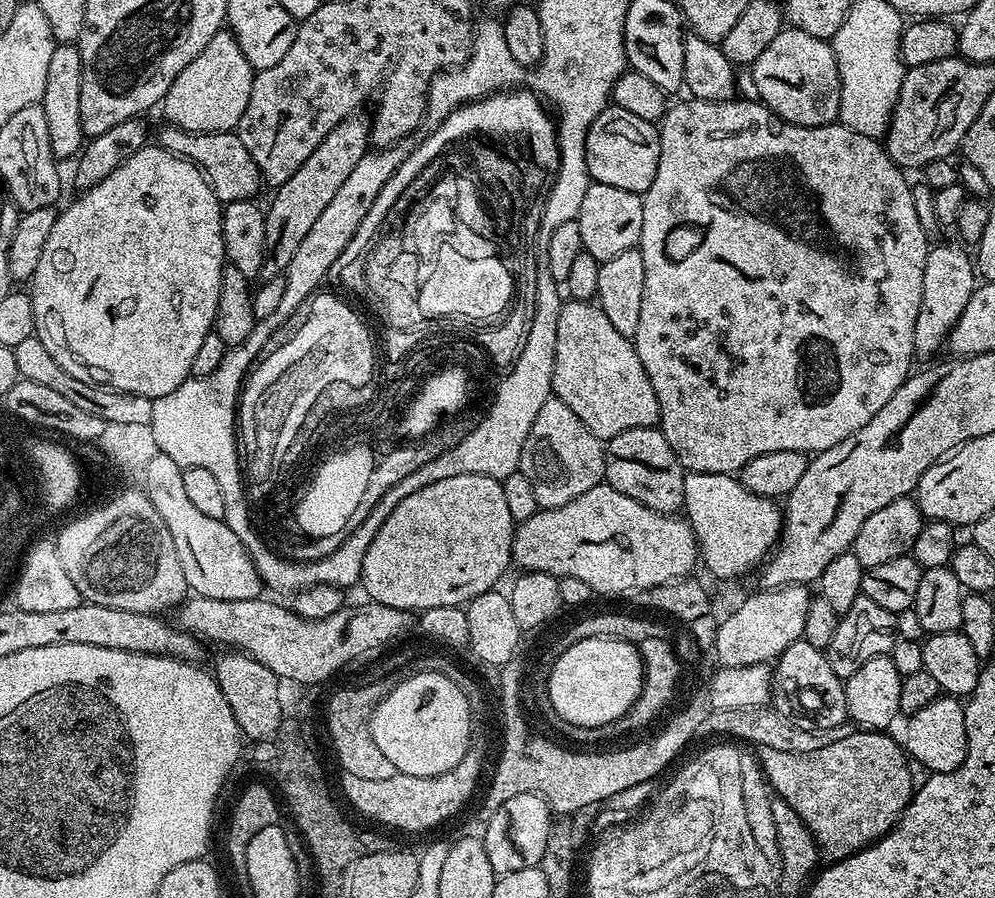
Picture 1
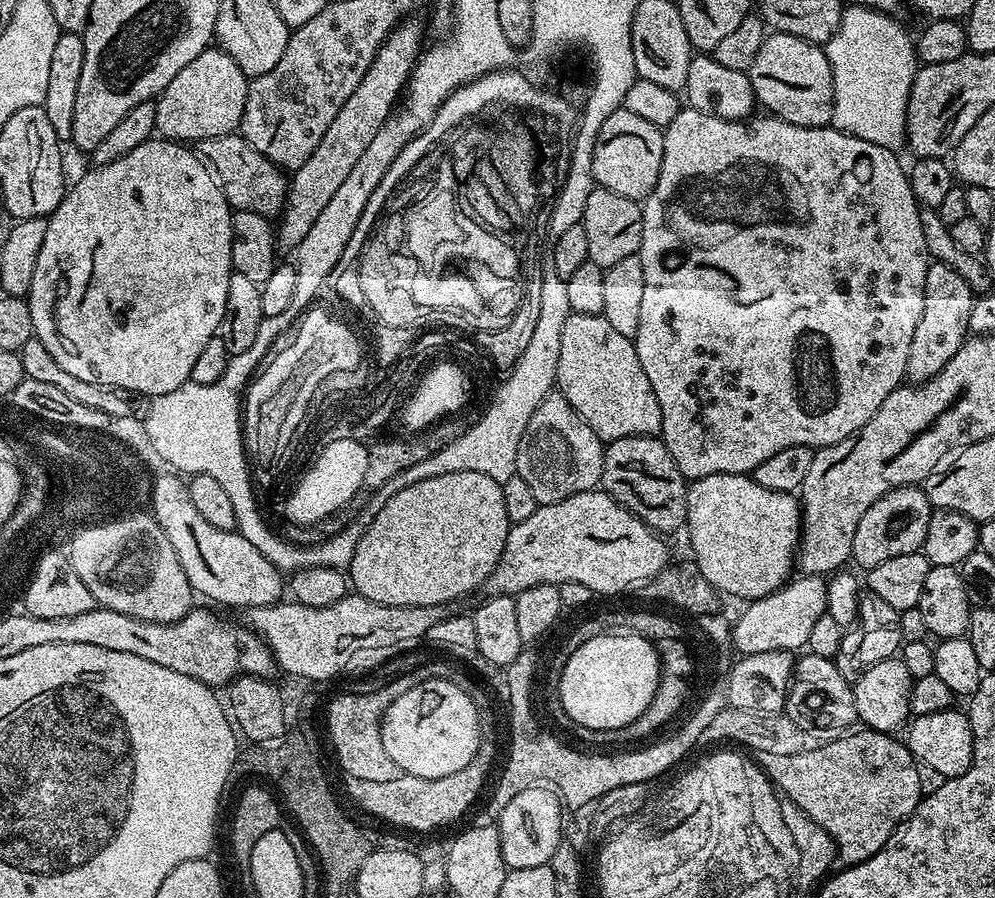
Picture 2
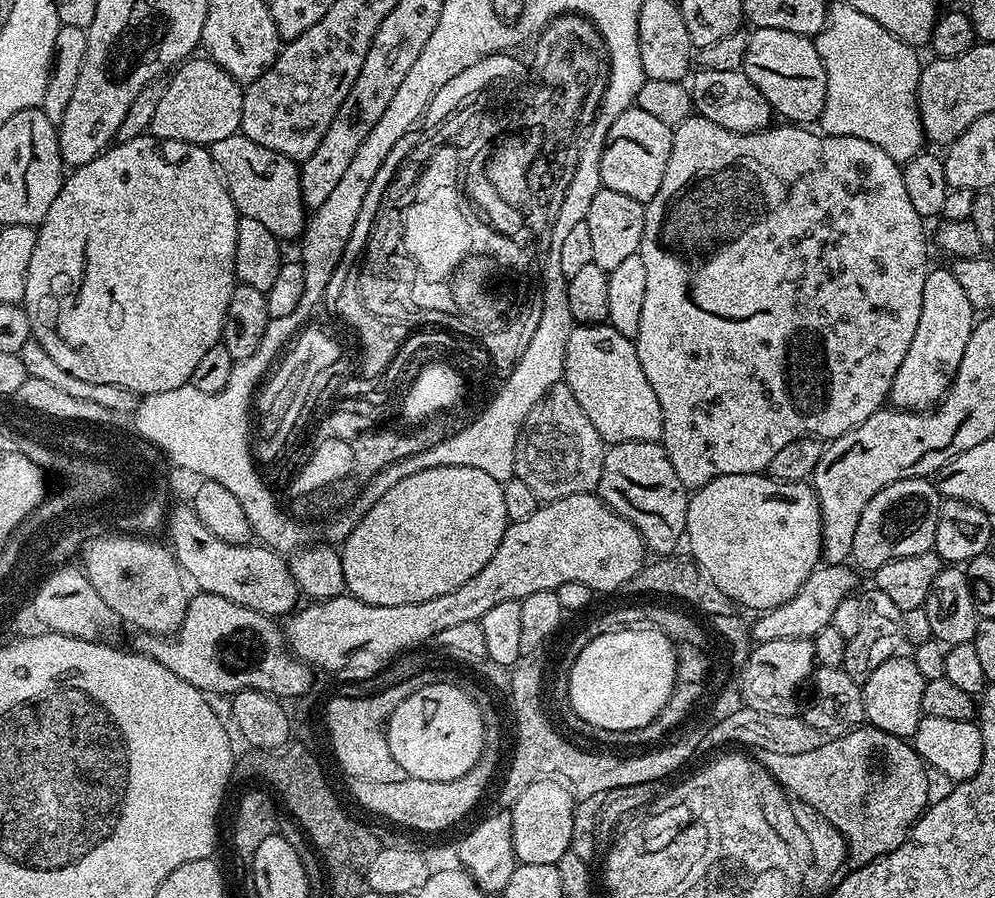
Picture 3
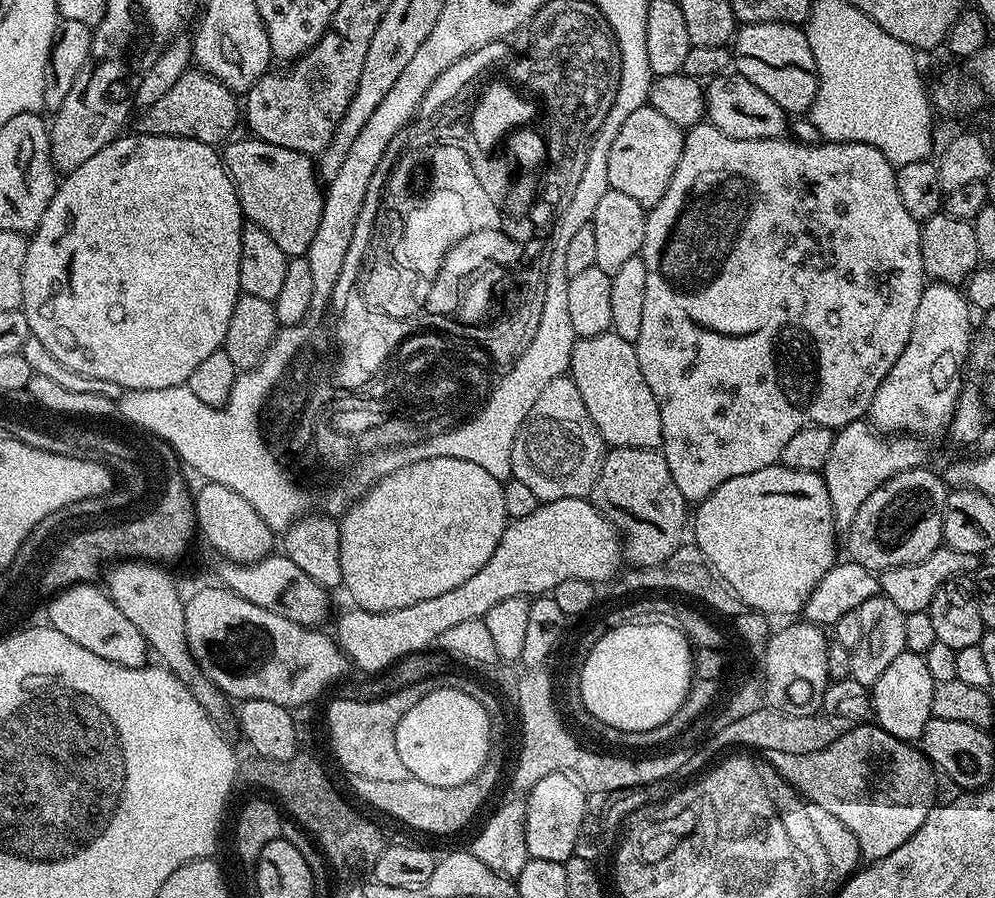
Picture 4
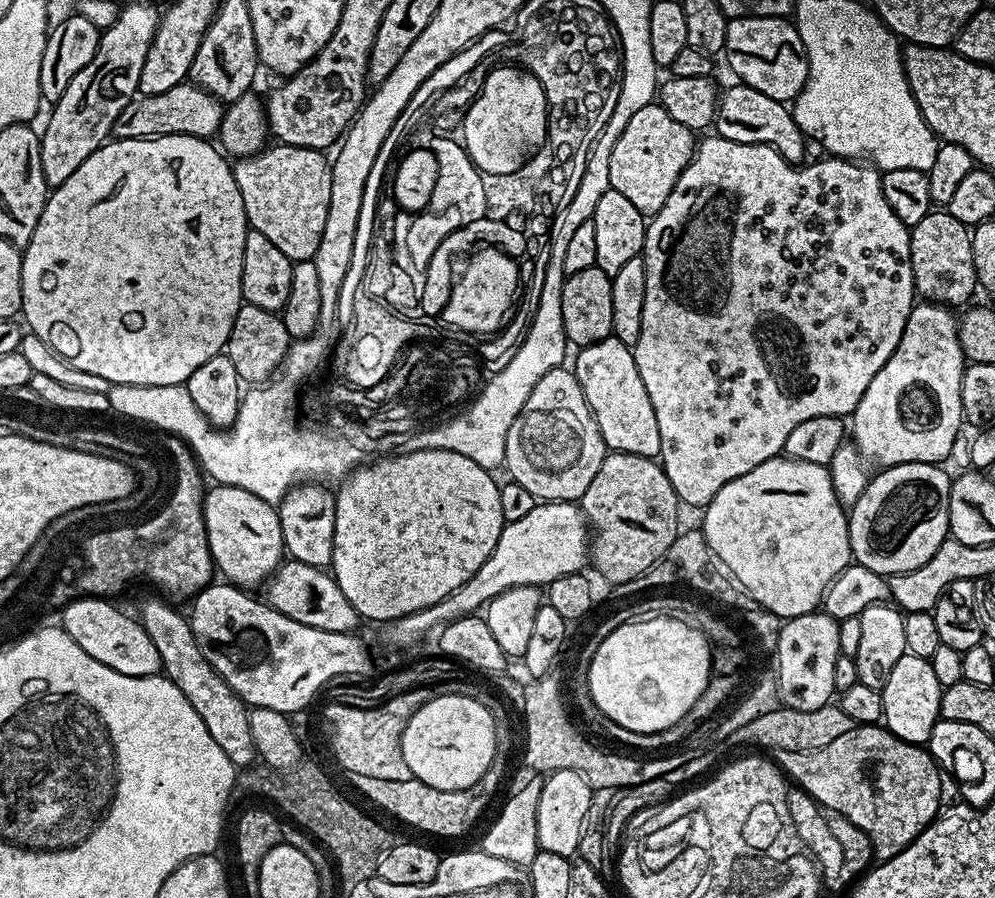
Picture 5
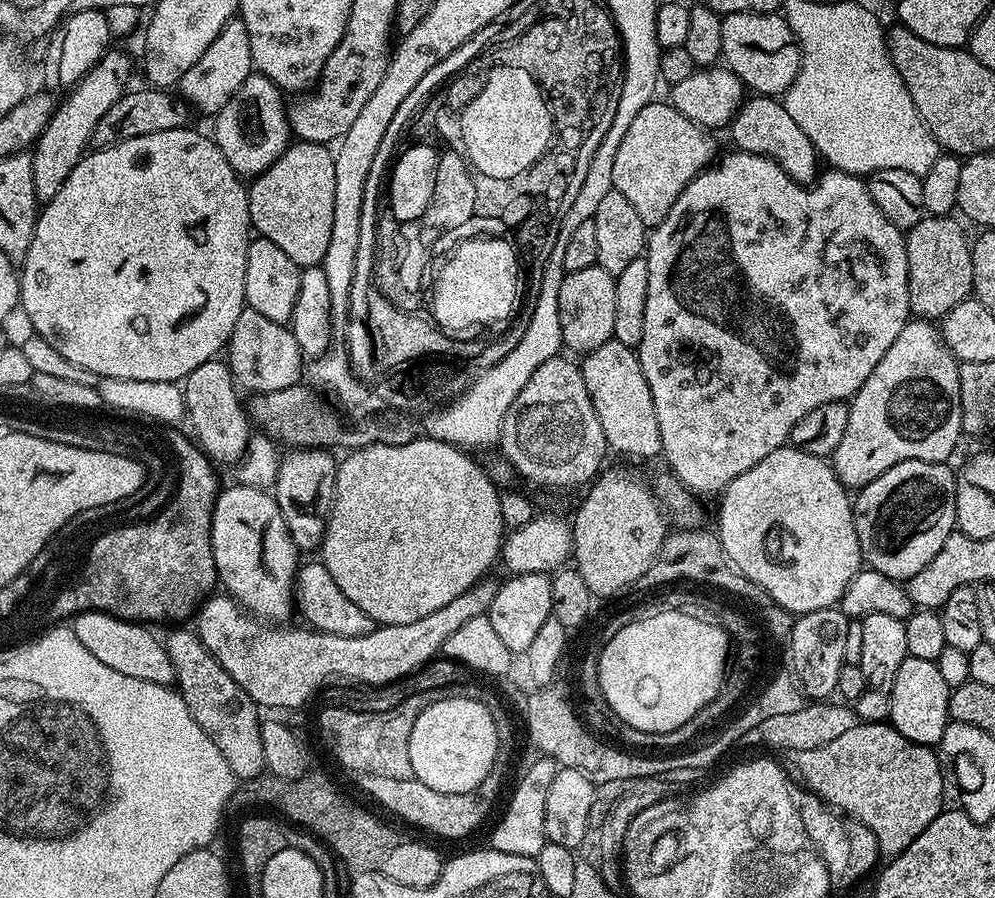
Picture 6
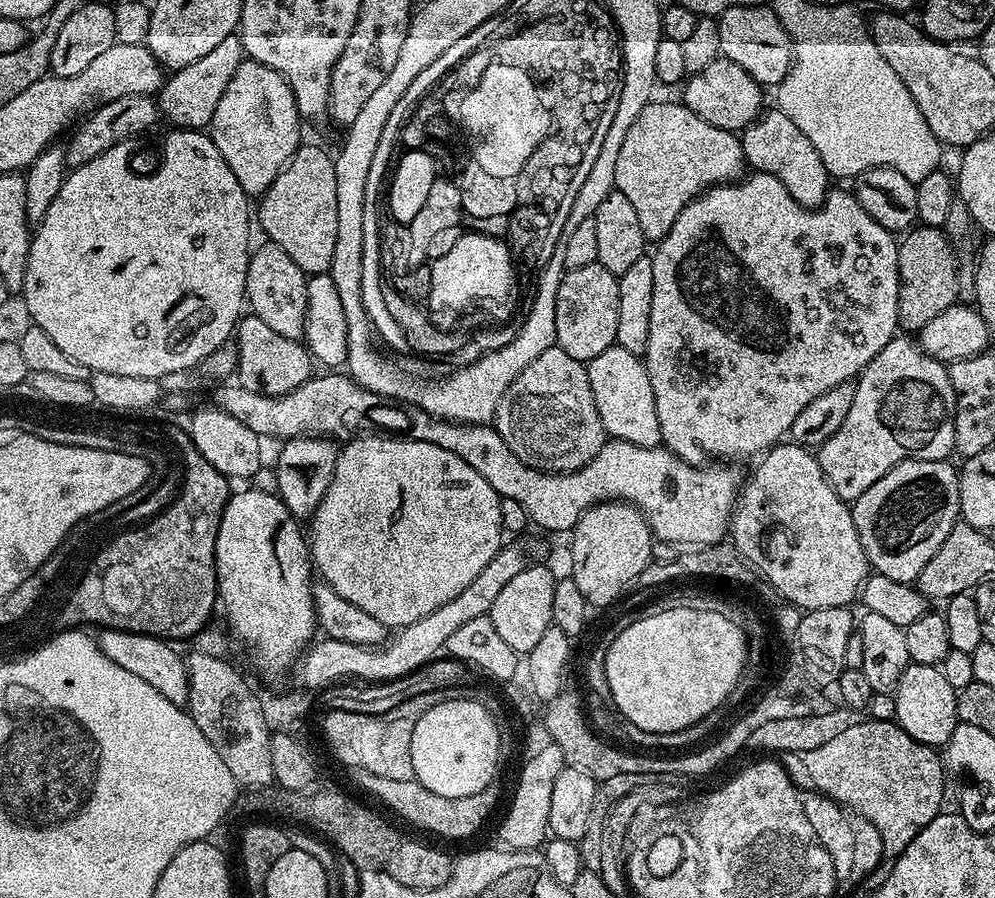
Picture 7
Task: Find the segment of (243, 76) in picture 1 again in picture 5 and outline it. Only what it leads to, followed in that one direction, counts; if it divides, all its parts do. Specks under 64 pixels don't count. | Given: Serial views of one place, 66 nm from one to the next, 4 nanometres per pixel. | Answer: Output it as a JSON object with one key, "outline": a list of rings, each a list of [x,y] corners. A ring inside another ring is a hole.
{"outline":[[[185,82],[166,90],[166,94],[137,95],[122,110],[122,114],[118,114],[118,122],[114,122],[112,127],[112,136],[118,140],[170,134],[212,138],[220,131],[224,110],[225,105],[218,97],[212,96],[196,83]]]}

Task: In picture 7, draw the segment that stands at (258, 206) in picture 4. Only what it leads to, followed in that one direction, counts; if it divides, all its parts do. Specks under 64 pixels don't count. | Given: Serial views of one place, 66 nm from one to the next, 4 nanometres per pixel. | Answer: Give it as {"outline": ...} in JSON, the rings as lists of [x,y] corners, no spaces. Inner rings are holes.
{"outline":[[[301,143],[291,162],[259,197],[260,228],[271,243],[282,246],[306,274],[327,273],[332,267],[334,242],[338,239],[338,194],[334,156],[316,144]]]}

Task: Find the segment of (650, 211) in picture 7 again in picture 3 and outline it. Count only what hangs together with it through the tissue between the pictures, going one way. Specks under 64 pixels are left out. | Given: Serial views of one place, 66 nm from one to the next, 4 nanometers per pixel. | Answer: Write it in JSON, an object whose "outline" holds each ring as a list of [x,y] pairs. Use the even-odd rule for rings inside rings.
{"outline":[[[633,106],[618,114],[618,118],[614,118],[614,126],[610,126],[608,138],[602,154],[603,187],[618,190],[618,194],[626,194],[626,198],[634,198],[641,202],[652,200],[654,194],[658,194],[658,186],[662,186],[666,162],[670,162],[670,125],[658,122],[658,118],[646,114],[646,110]]]}

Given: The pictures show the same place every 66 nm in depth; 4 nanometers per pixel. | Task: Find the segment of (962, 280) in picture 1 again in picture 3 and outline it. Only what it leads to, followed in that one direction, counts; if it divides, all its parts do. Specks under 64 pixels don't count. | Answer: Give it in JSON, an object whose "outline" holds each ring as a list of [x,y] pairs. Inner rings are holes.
{"outline":[[[933,267],[922,290],[922,314],[918,314],[918,330],[914,330],[914,339],[910,342],[910,350],[906,350],[906,358],[902,358],[902,366],[898,366],[898,374],[894,374],[891,403],[910,412],[935,409],[956,376],[973,327],[974,313],[970,301],[962,291],[958,278],[954,278],[951,267]]]}

